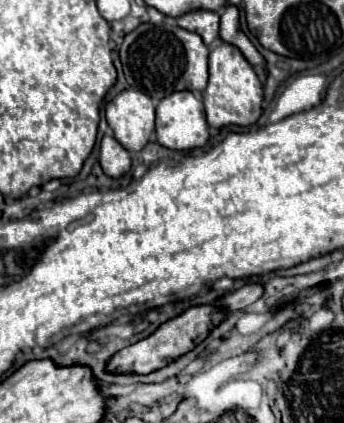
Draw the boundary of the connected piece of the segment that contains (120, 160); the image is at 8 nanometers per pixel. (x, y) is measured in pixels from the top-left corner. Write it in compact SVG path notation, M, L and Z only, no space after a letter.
M103 136L99 164L107 176L121 178L131 168L131 156L113 136Z

